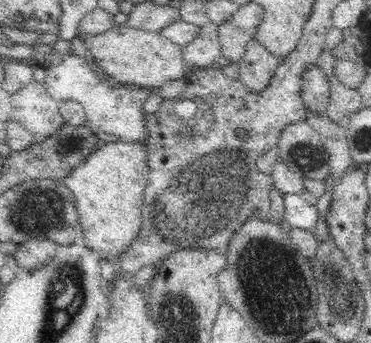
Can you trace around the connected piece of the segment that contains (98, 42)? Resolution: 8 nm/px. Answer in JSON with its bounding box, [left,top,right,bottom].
[85,26,191,90]

